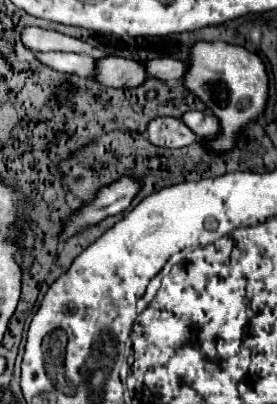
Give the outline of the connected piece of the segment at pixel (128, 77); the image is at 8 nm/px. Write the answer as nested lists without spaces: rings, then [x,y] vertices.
[[[105,56],[95,60],[95,80],[109,88],[135,88],[147,78],[147,72],[139,68],[139,62]]]

